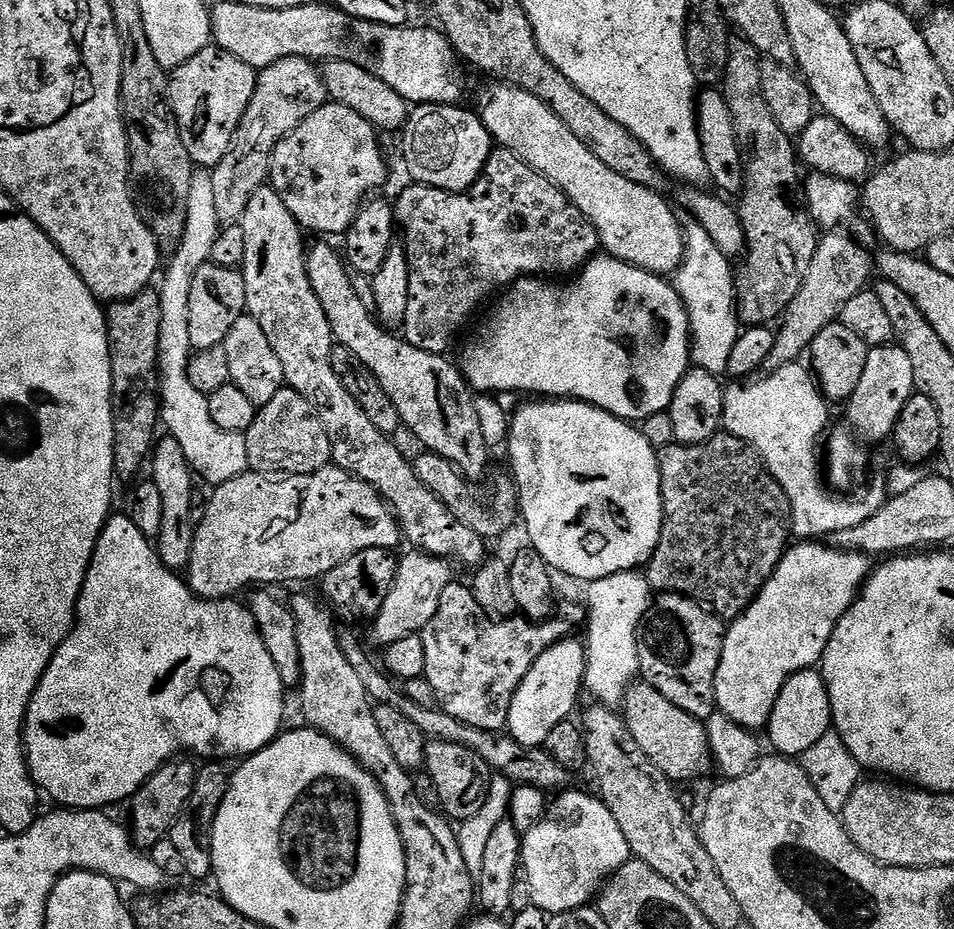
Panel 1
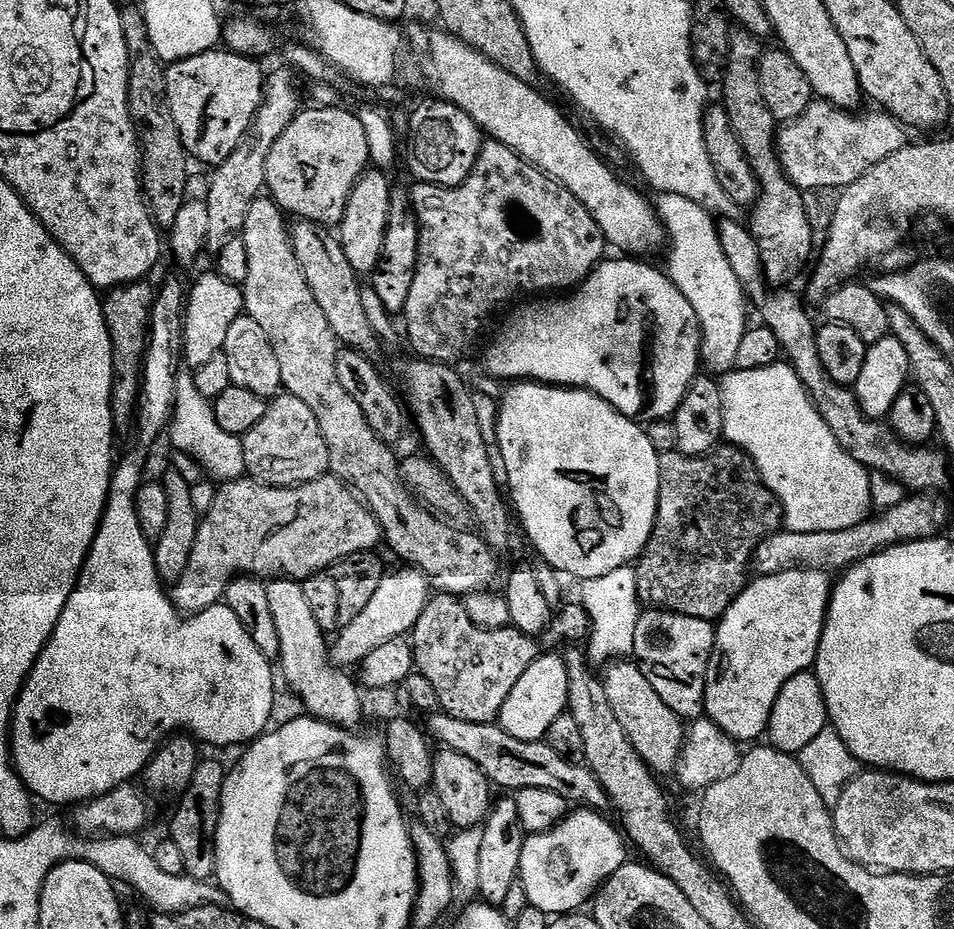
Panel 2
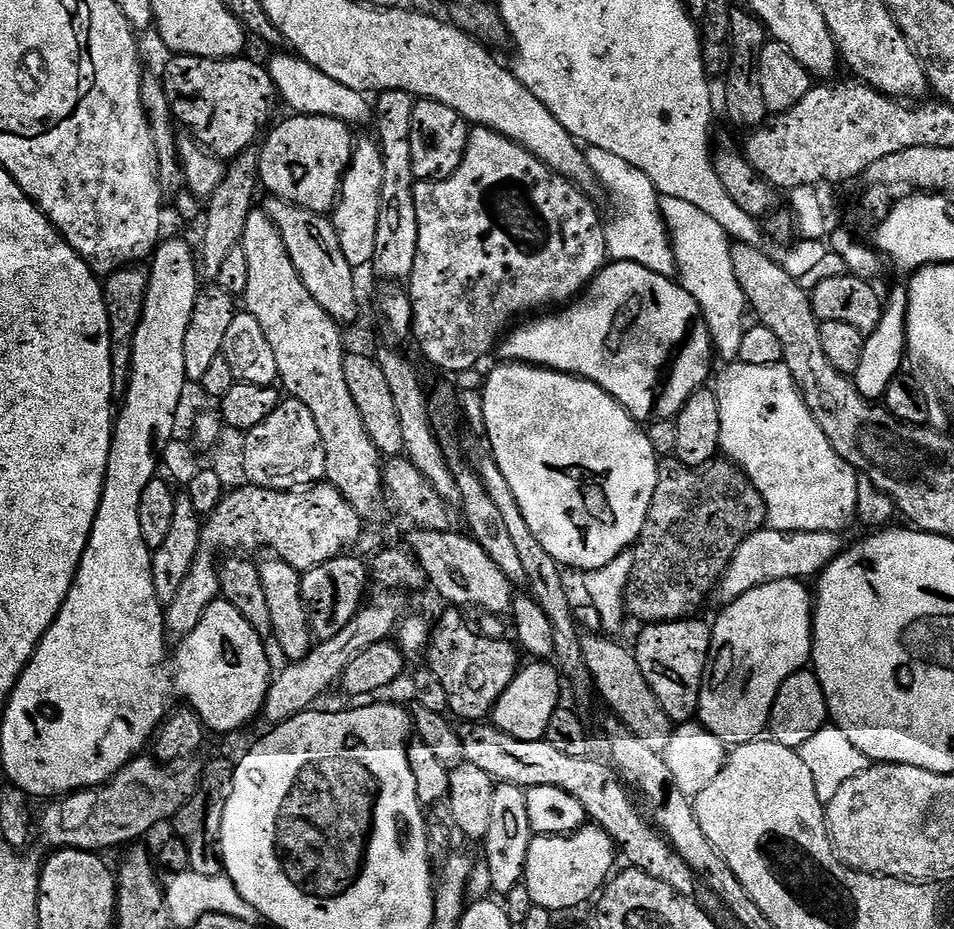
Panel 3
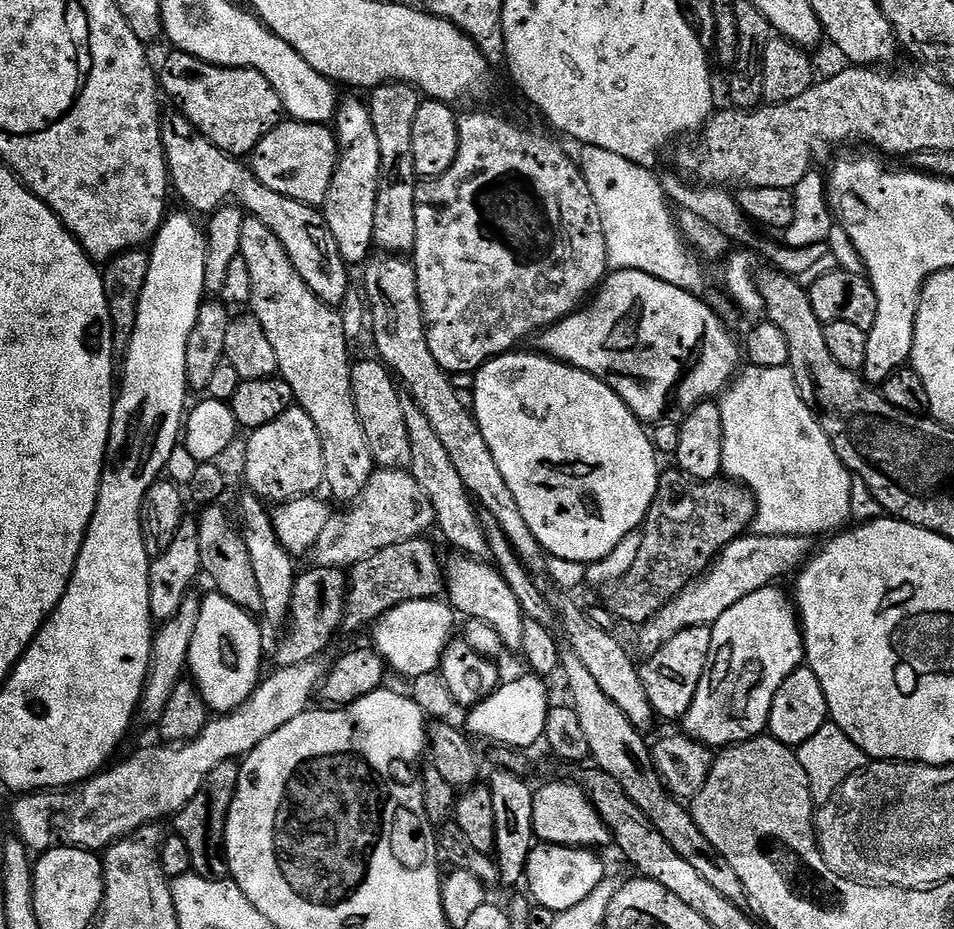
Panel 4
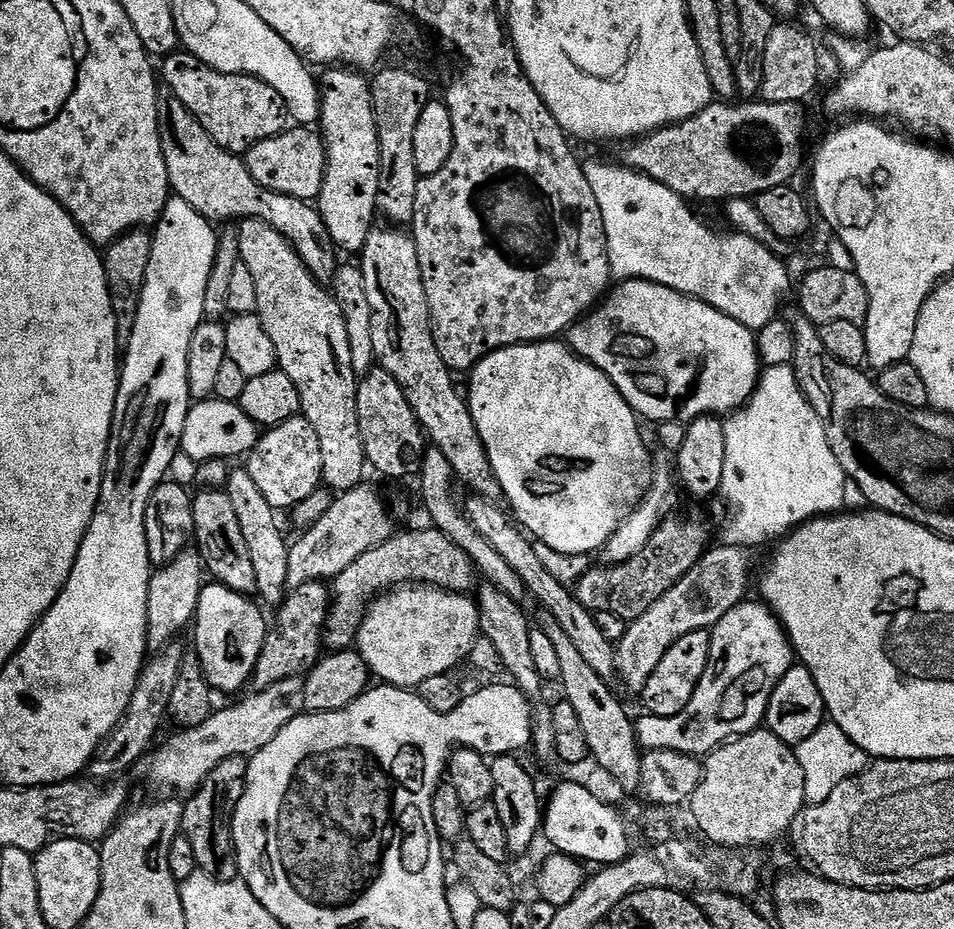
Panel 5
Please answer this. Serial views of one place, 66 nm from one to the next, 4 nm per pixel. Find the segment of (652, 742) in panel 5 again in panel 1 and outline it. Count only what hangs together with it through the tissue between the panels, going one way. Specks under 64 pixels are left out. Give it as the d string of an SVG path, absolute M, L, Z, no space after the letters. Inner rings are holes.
M824 542L793 543L751 604L727 625L714 678L715 707L718 711L743 728L767 729L768 719L774 710L774 702L778 702L782 686L786 686L795 672L815 669L823 661L830 634L863 589L864 581L873 568L873 561L863 552L845 552Z

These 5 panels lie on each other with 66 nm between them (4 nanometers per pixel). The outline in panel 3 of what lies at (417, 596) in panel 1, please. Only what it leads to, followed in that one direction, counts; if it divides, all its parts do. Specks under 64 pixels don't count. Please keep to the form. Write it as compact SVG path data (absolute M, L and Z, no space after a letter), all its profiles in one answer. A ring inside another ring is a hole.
M370 604L361 607L356 617L346 626L342 626L342 630L334 634L334 638L319 641L303 658L284 666L288 668L282 669L277 676L275 673L274 679L269 683L268 697L264 699L262 709L263 719L268 719L269 725L283 724L285 720L291 720L300 712L309 711L315 705L312 703L335 680L337 683L343 677L346 666L350 666L350 662L358 658L358 654L362 654L366 646L374 646L378 642L389 639L397 631L402 613L392 604Z

